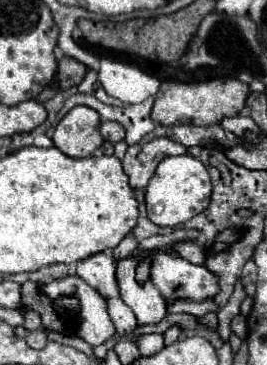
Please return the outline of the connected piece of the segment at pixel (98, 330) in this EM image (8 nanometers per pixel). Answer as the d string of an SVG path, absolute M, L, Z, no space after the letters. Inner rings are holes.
M81 277L55 279L43 287L47 297L57 299L59 295L77 295L81 309L77 315L77 335L87 343L101 345L115 335L115 327L107 315L105 299L89 287Z

